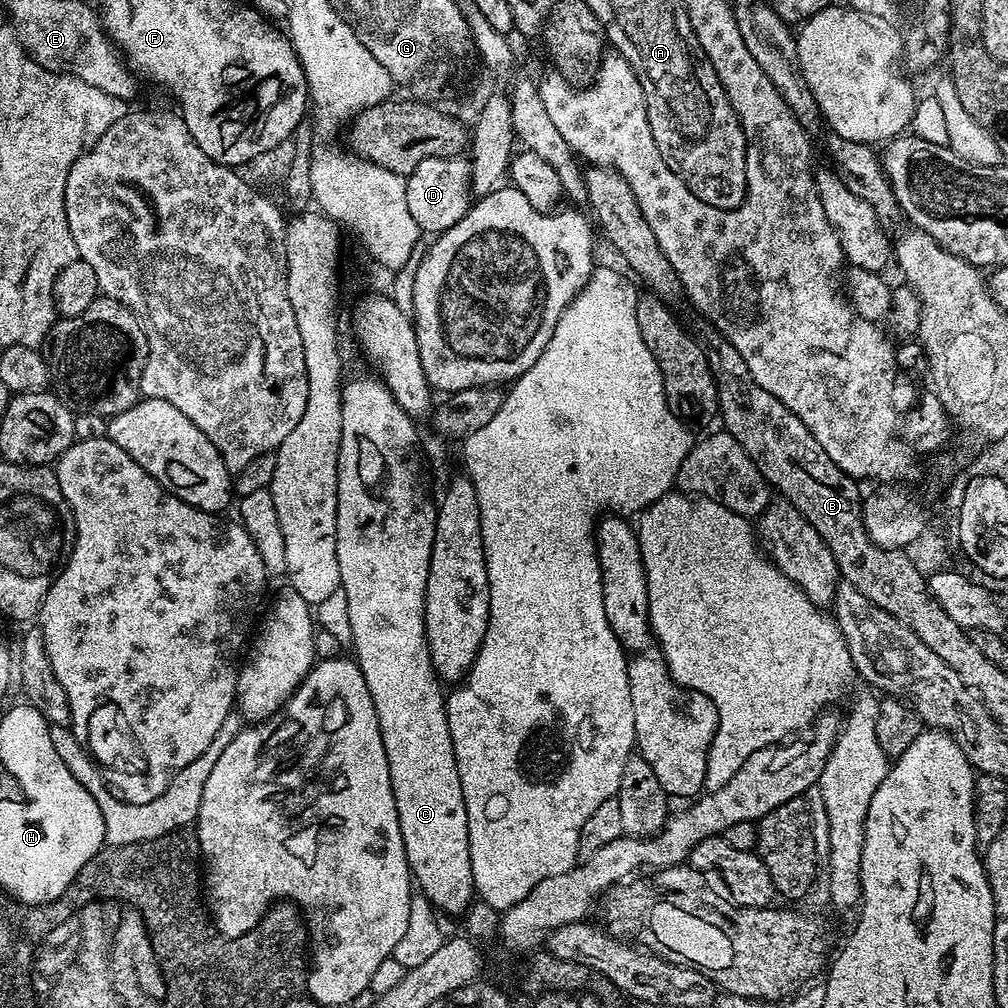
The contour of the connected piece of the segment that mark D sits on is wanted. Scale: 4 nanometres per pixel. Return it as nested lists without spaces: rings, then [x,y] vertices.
[[[463,155],[426,158],[410,173],[405,182],[407,209],[418,222],[421,233],[439,234],[458,222],[470,207],[472,165]]]

